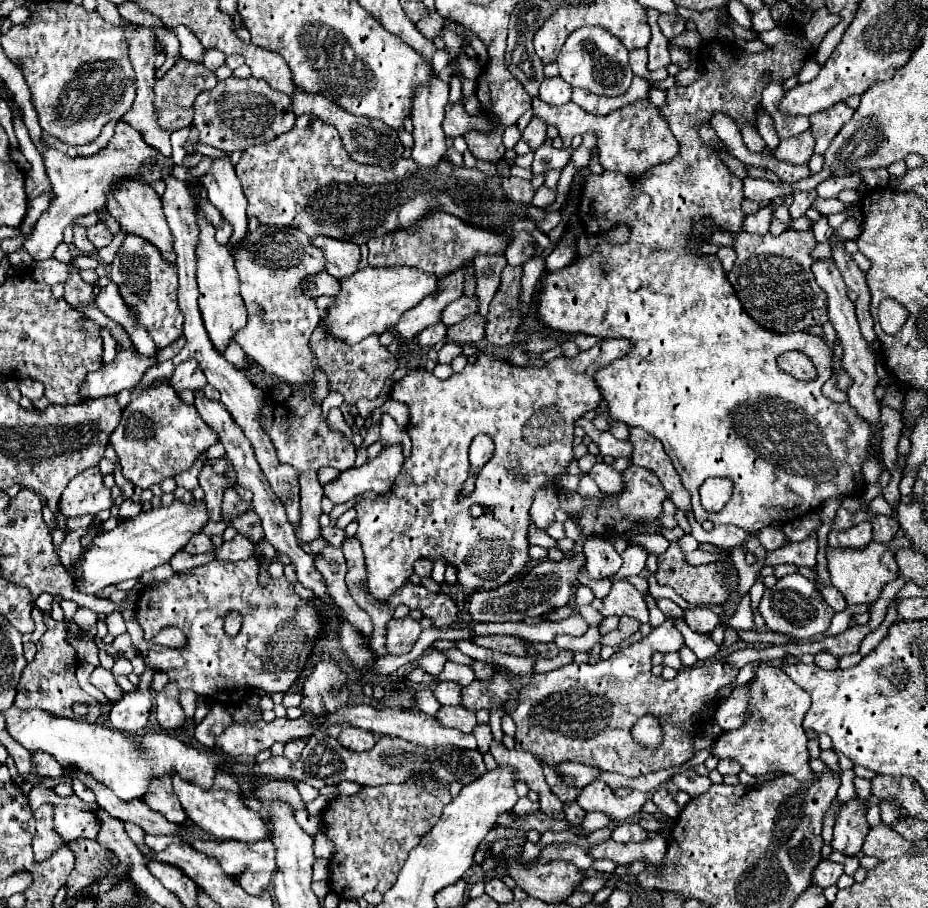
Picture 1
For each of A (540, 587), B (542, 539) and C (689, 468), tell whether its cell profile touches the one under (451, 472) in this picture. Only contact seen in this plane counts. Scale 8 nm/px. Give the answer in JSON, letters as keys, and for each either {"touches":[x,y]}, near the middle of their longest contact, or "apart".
{"A":{"touches":[500,585]},"B":{"touches":[527,533]},"C":{"touches":[611,362]}}

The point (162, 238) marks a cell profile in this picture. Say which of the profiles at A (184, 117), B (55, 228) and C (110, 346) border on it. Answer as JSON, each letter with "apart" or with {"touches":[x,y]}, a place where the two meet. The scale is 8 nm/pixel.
{"A":"apart","B":{"touches":[107,193]},"C":"apart"}

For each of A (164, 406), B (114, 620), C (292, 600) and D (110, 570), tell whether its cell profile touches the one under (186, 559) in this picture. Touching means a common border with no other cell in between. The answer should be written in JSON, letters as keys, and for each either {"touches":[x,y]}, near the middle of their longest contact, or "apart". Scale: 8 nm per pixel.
{"A":"apart","B":"apart","C":{"touches":[195,567]},"D":{"touches":[175,554]}}

